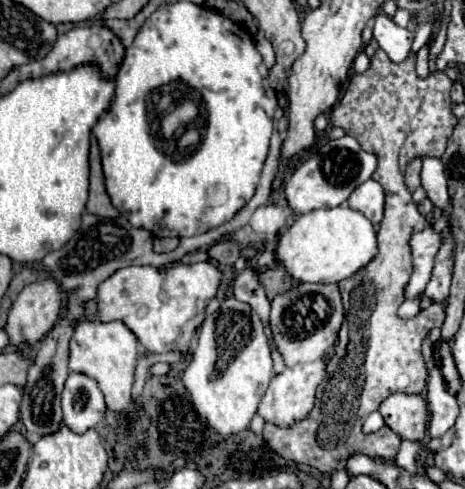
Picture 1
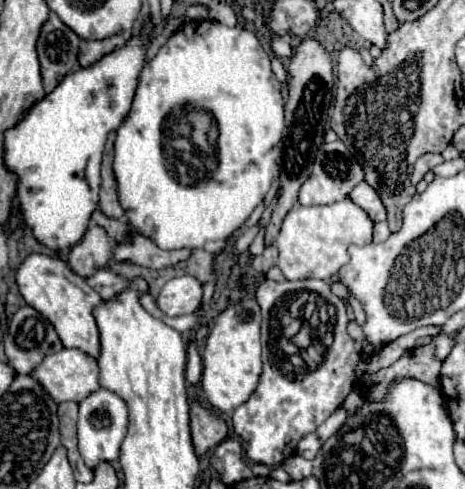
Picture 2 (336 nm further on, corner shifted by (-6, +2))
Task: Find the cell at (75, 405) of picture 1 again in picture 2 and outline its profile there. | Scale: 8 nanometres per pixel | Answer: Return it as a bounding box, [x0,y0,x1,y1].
[78,388,128,468]

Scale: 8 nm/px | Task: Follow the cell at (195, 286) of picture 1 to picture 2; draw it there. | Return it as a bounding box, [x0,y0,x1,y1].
[156,276,202,316]

